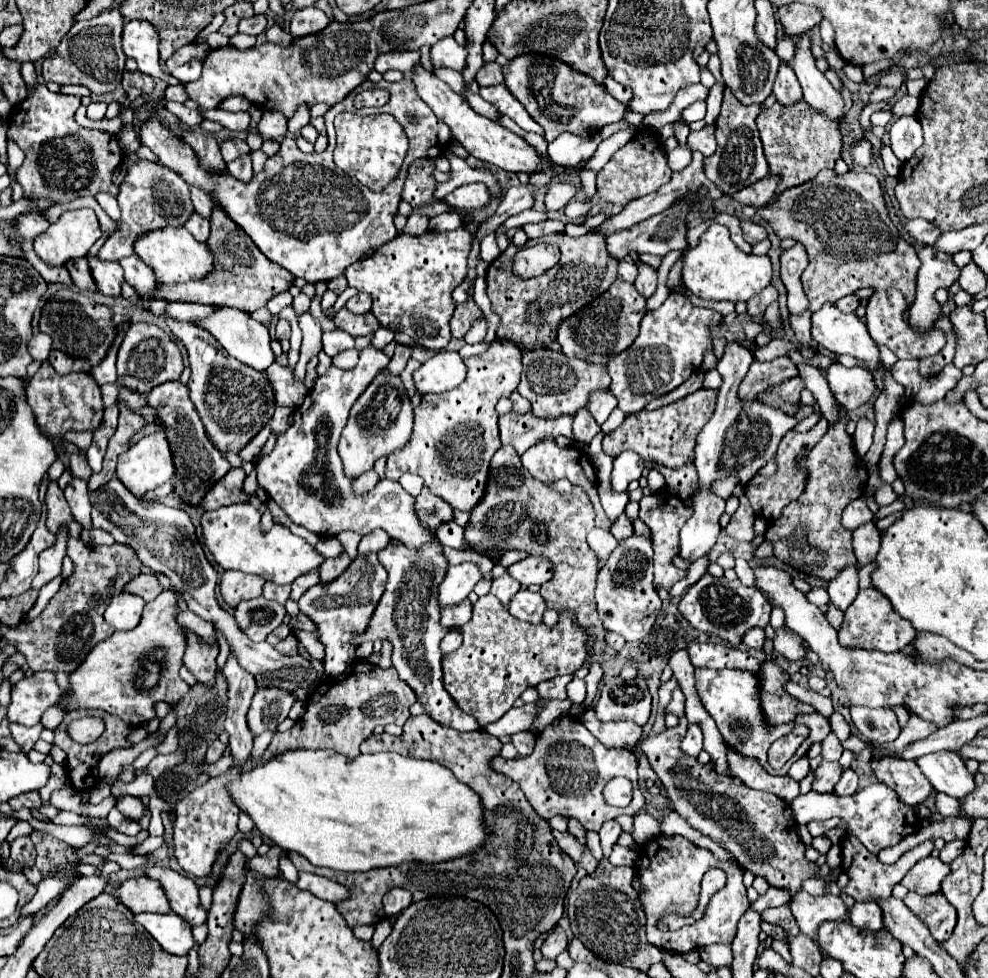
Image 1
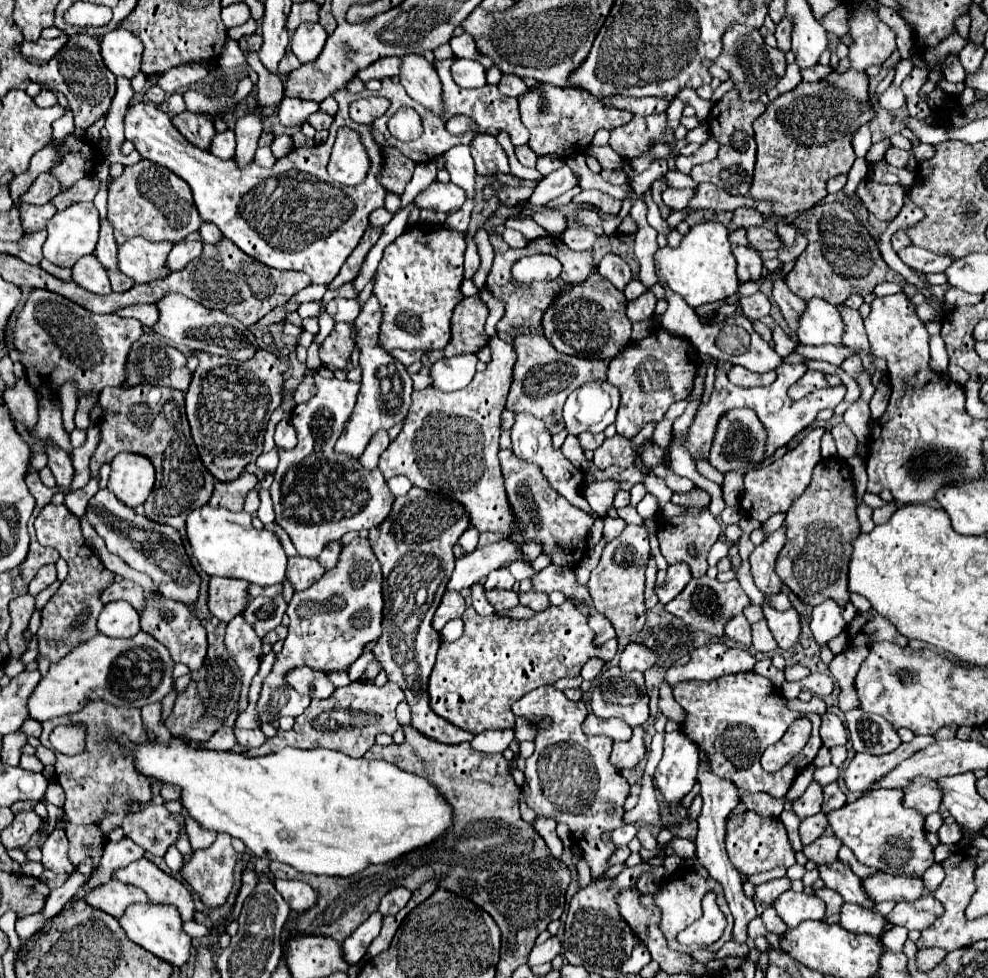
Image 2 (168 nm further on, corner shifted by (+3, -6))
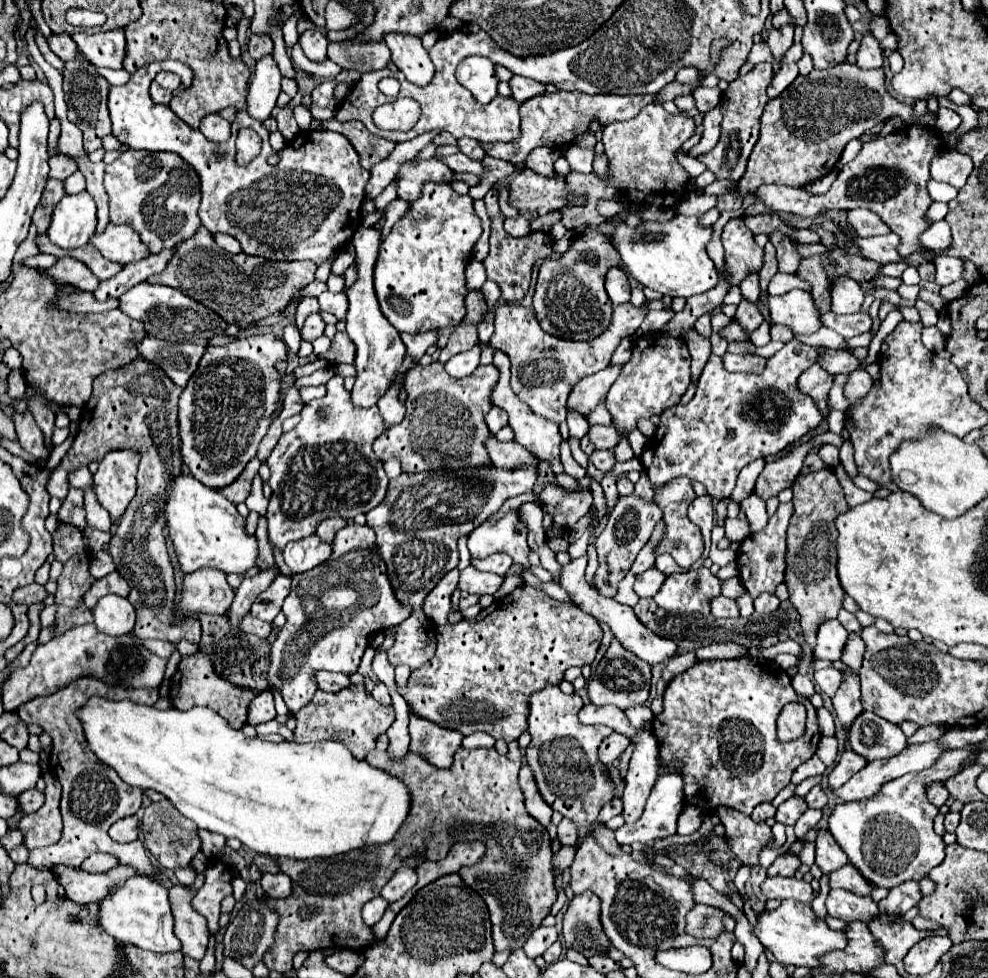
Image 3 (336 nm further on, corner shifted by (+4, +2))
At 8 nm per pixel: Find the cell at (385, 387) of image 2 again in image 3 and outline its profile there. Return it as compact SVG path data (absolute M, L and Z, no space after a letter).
M371 227L371 229L357 229L353 235L353 245L355 245L355 265L357 265L357 279L351 287L345 289L347 301L349 301L349 311L345 317L347 325L347 335L351 341L357 345L357 359L355 359L355 369L357 369L357 381L351 391L351 399L357 407L373 407L379 397L387 391L391 379L397 375L397 367L403 361L405 355L405 345L399 337L399 331L391 327L389 321L381 315L379 303L375 299L375 289L373 289L373 267L377 261L379 253L379 243L381 243L381 231Z

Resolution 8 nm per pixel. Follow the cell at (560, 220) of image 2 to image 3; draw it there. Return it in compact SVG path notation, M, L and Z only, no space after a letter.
M653 103L639 111L637 117L627 121L615 121L607 127L603 127L603 145L605 153L609 157L609 171L607 179L601 179L597 173L577 173L571 171L567 175L567 183L571 191L585 191L589 195L589 203L585 207L571 207L569 211L561 211L563 219L561 223L567 229L575 229L579 225L597 227L607 221L597 211L597 203L601 199L611 201L607 197L613 197L621 191L623 197L627 197L633 203L641 205L655 205L655 207L673 207L689 193L687 185L691 181L689 173L679 165L675 153L681 149L681 145L695 133L695 121L685 115L671 115L661 105Z

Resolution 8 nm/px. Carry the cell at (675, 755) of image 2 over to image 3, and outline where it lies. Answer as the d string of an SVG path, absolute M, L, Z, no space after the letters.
M677 771L661 775L657 779L657 783L655 783L655 787L653 787L653 791L649 795L649 799L647 799L643 815L635 823L625 823L623 827L619 827L615 831L617 845L623 847L623 845L631 845L635 841L647 843L647 841L655 841L655 839L663 839L663 837L675 835L675 831L677 831L677 819L679 819L681 809L683 809L683 803L681 803L681 775L677 775Z

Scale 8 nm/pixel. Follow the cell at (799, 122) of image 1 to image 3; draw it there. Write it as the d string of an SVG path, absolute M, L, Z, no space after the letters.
M843 63L841 67L831 67L831 71L817 71L813 69L809 75L799 75L789 89L785 89L779 97L775 97L773 101L769 101L765 105L763 117L761 117L761 135L757 145L753 147L753 153L747 161L747 171L745 175L739 179L737 189L741 191L741 195L747 195L749 191L757 191L761 185L765 183L781 183L781 185L789 185L789 187L805 187L809 183L813 183L815 179L825 177L839 161L845 145L855 139L861 137L865 131L873 129L875 125L879 125L881 121L885 121L887 117L899 115L907 125L921 125L921 127L935 127L936 117L931 112L922 116L919 120L912 120L912 108L901 101L897 101L895 97L889 95L887 87L885 87L885 75L881 69L877 71L865 71L859 69L857 65L851 63Z

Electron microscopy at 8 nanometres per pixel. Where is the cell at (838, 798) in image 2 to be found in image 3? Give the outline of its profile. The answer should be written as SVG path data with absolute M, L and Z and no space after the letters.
M813 787L807 795L805 795L805 803L809 805L809 807L813 807L813 809L823 809L825 807L825 803L827 803L827 795L825 795L825 791L823 791L823 787Z

